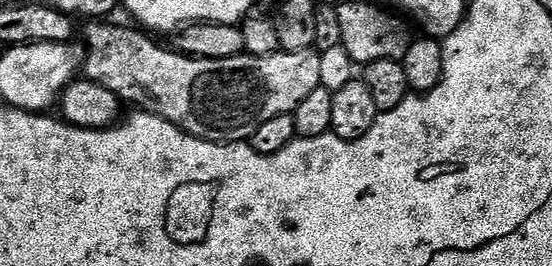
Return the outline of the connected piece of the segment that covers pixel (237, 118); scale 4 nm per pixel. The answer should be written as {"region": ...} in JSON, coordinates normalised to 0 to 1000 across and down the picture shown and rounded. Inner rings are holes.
{"region":[[[165,79],[156,90],[158,102],[150,117],[150,147],[147,143],[147,173],[154,195],[150,211],[149,278],[159,297],[167,297],[176,320],[190,320],[190,335],[197,335],[225,391],[239,387],[239,406],[254,417],[275,417],[277,429],[288,432],[299,455],[306,455],[313,470],[321,470],[335,500],[342,500],[359,523],[370,523],[380,538],[438,538],[453,526],[458,500],[466,500],[471,470],[480,470],[480,455],[487,455],[493,440],[509,440],[511,432],[525,432],[534,421],[538,395],[545,395],[545,380],[553,380],[553,365],[560,365],[560,350],[567,350],[567,335],[574,335],[582,305],[582,203],[565,184],[562,192],[516,192],[507,184],[493,207],[451,207],[437,203],[429,214],[408,214],[406,222],[351,222],[346,207],[326,207],[315,184],[301,192],[295,177],[286,177],[279,162],[272,128],[261,124],[257,113],[237,102],[214,102],[212,90],[201,86],[208,79]]]}

